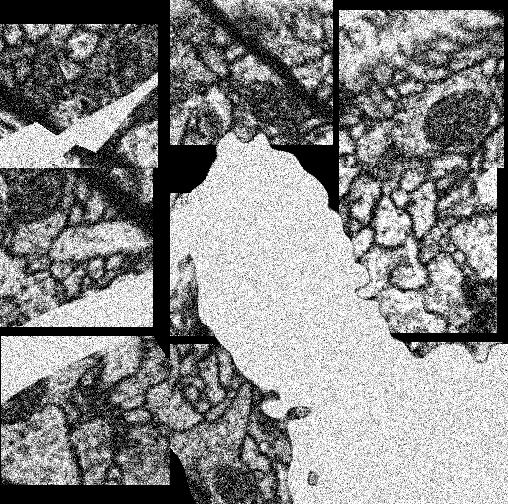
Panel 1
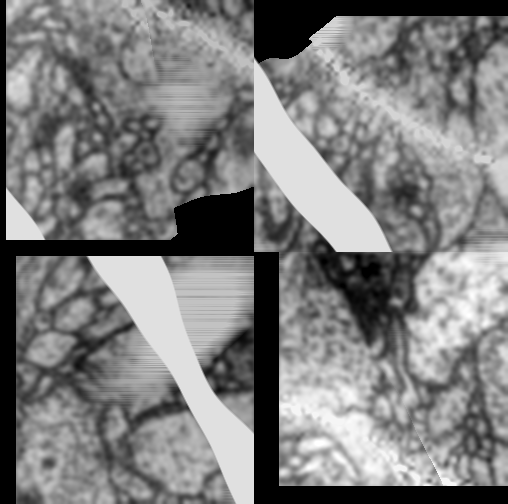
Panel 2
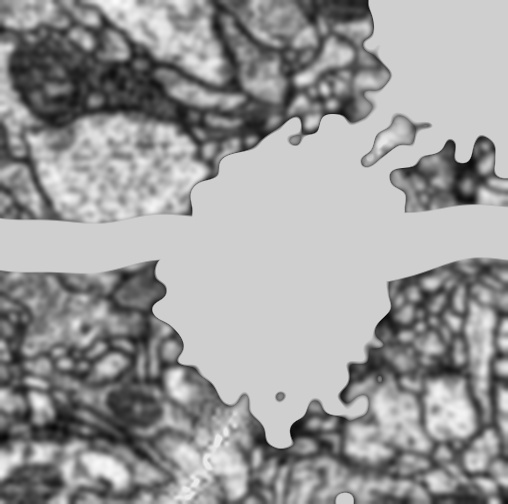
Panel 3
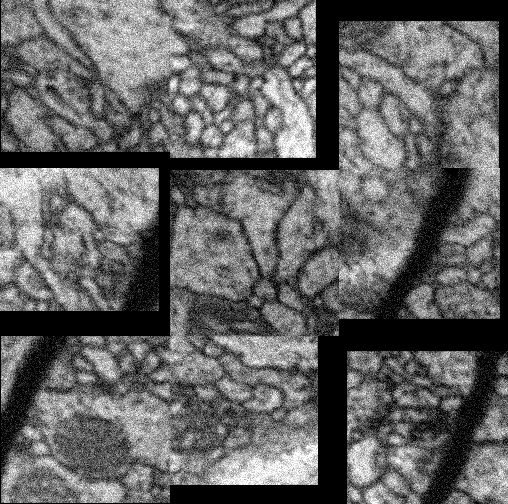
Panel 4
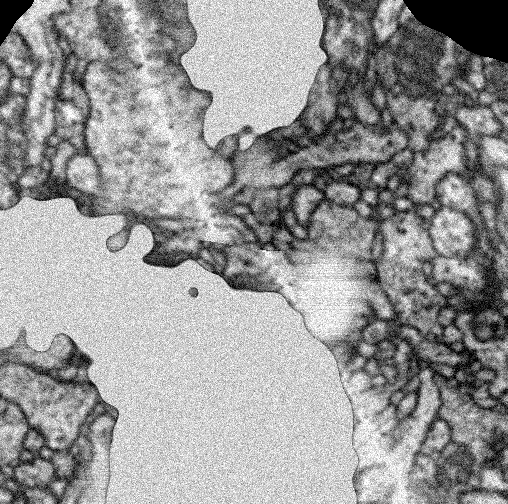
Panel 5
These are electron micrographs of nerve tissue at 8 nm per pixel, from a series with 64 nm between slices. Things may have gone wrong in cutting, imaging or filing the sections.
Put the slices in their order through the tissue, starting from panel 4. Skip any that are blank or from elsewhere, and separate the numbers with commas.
4, 5, 1, 3, 2

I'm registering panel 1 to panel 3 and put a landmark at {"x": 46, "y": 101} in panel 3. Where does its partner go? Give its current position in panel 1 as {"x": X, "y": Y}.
{"x": 24, "y": 396}

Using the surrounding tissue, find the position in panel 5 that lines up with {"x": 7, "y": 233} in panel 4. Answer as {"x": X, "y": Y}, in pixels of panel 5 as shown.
{"x": 13, "y": 149}

